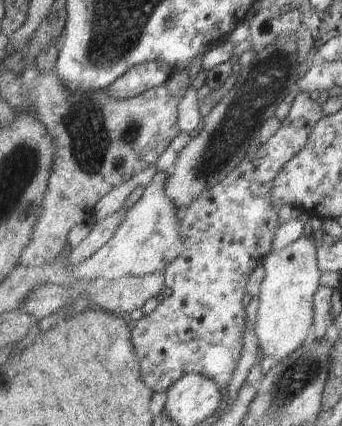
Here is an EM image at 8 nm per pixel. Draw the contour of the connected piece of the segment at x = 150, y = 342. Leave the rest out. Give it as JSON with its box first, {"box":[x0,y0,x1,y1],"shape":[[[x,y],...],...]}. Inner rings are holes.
{"box":[133,92,325,393],"shape":[[[299,92],[294,99],[294,103],[291,105],[289,114],[282,121],[282,127],[278,130],[276,135],[273,135],[268,141],[265,141],[262,145],[259,145],[257,152],[253,158],[246,157],[235,167],[234,170],[229,172],[225,177],[218,178],[214,182],[214,186],[206,188],[189,206],[182,217],[181,226],[182,231],[182,253],[175,259],[170,265],[165,267],[163,274],[166,276],[166,286],[172,291],[170,297],[163,297],[159,300],[159,305],[150,314],[142,317],[137,321],[133,332],[133,344],[136,347],[139,357],[139,363],[141,365],[142,377],[145,382],[153,388],[156,393],[166,393],[169,387],[173,386],[179,379],[182,379],[186,374],[202,374],[210,376],[220,386],[225,386],[230,383],[233,378],[234,372],[237,370],[238,364],[241,361],[241,355],[245,349],[245,325],[246,325],[246,309],[244,309],[244,293],[246,293],[246,283],[250,279],[250,275],[254,273],[254,269],[258,267],[260,261],[264,263],[265,258],[268,257],[268,253],[272,250],[272,241],[278,233],[278,227],[281,225],[279,220],[279,210],[273,200],[273,191],[275,186],[275,179],[277,175],[281,174],[281,171],[285,169],[286,164],[295,156],[300,153],[309,142],[310,136],[314,131],[314,127],[317,123],[324,118],[325,110],[322,105],[319,105],[308,92]]]}

